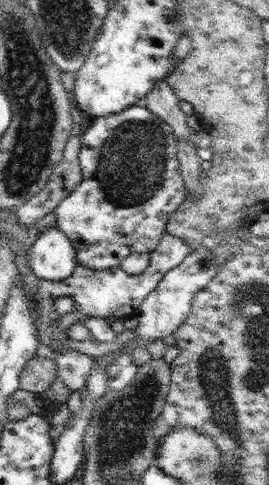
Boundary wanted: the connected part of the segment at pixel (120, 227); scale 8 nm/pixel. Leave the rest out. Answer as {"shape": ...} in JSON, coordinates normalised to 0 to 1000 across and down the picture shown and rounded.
{"shape":[[[520,212],[357,243],[297,280],[305,301],[290,322],[305,375],[201,435],[208,466],[268,497],[290,544],[357,557],[416,555],[498,520],[561,522],[617,482],[632,447],[695,408],[654,322],[662,291],[636,262]]]}

